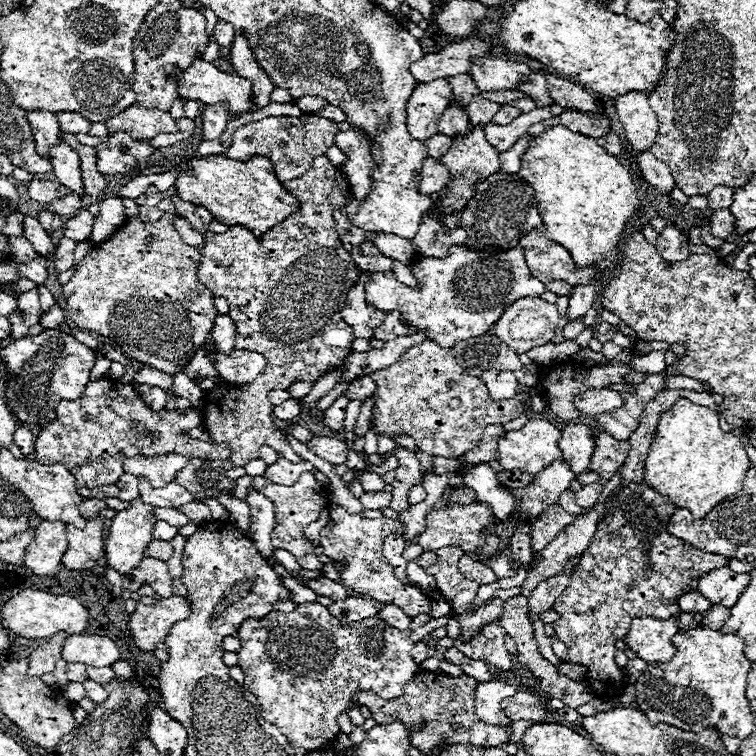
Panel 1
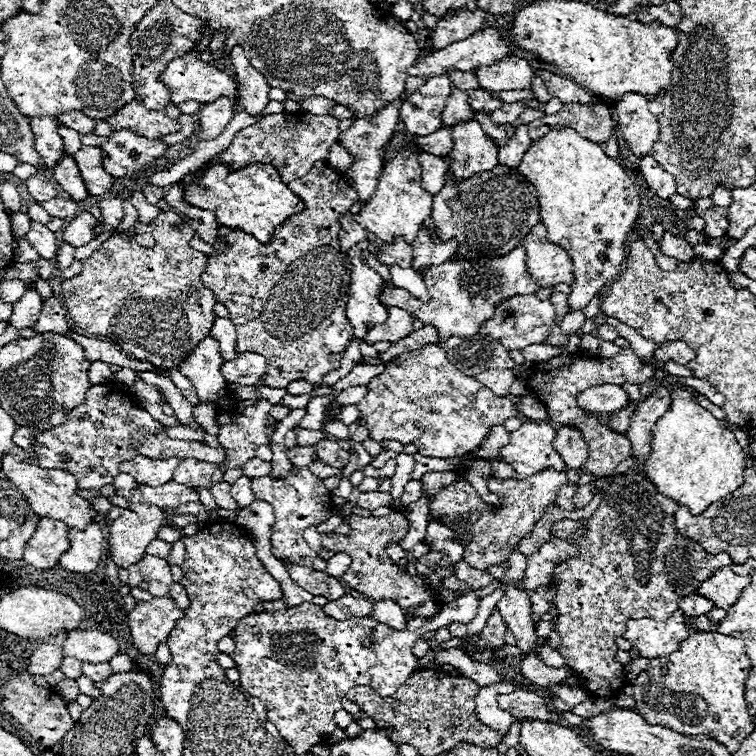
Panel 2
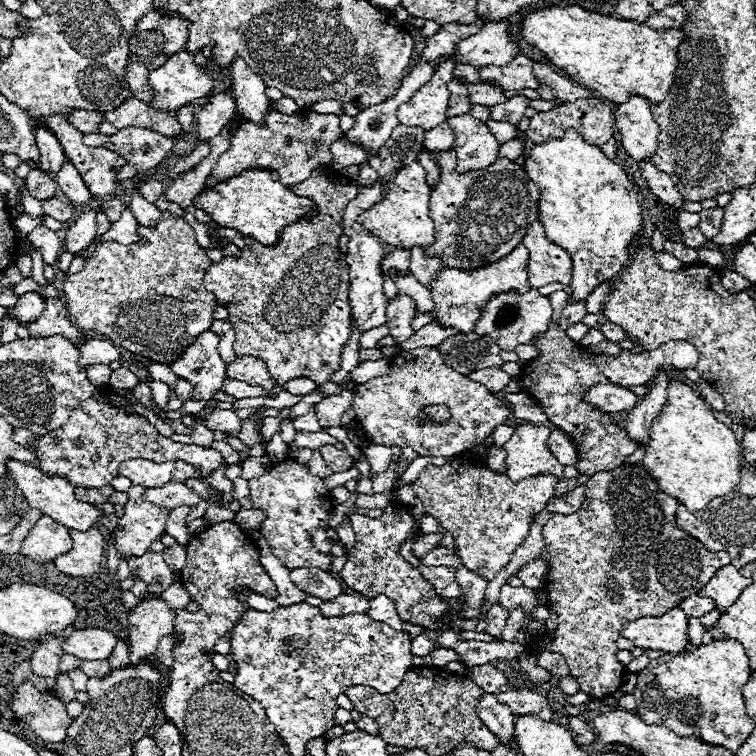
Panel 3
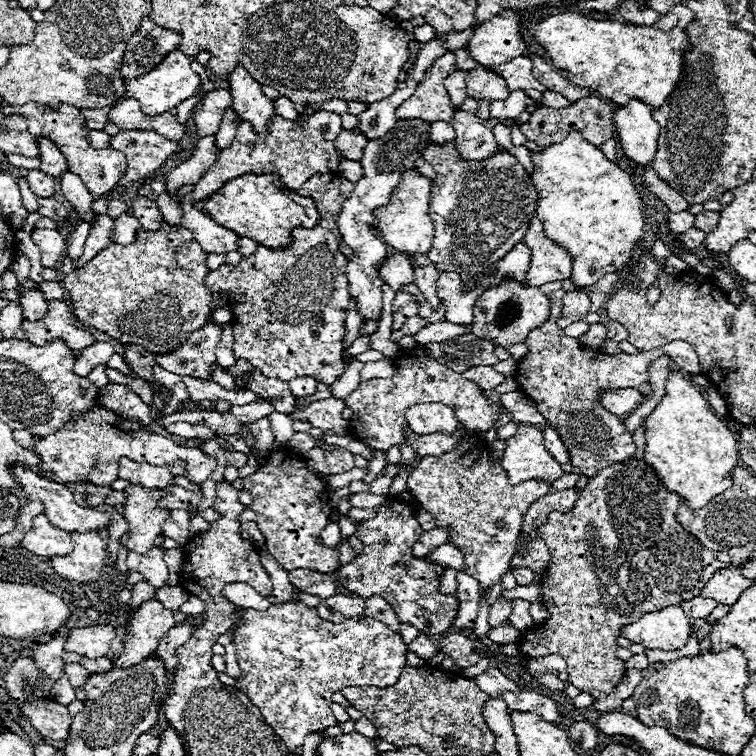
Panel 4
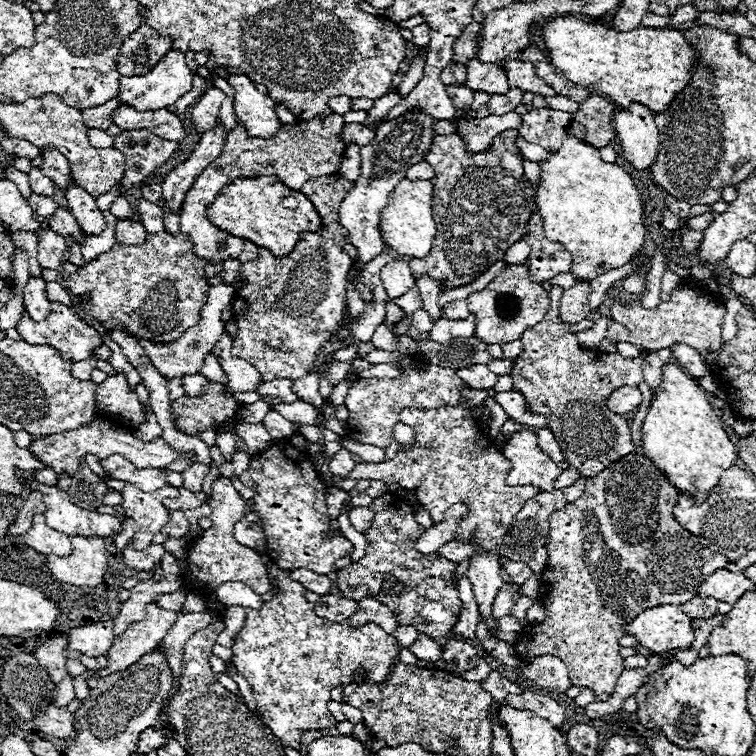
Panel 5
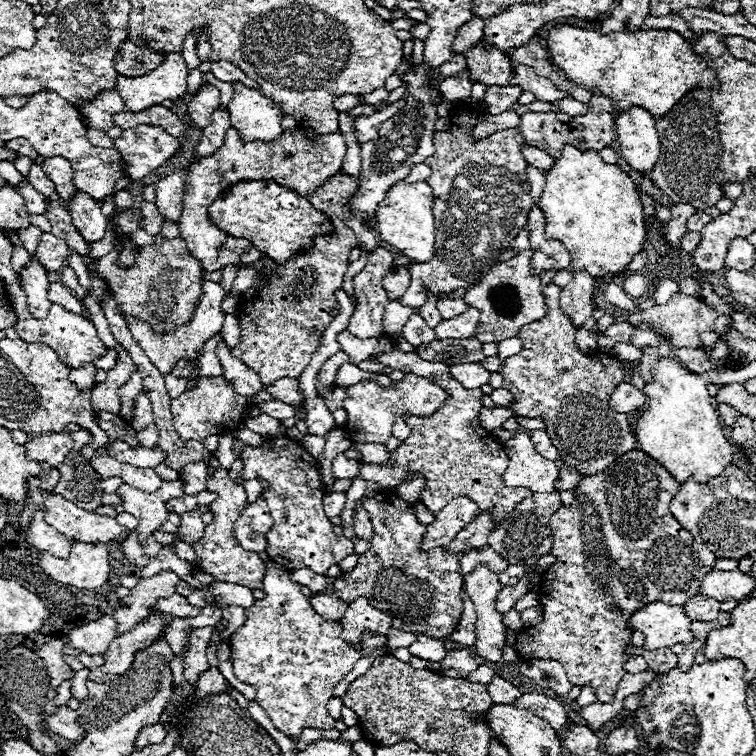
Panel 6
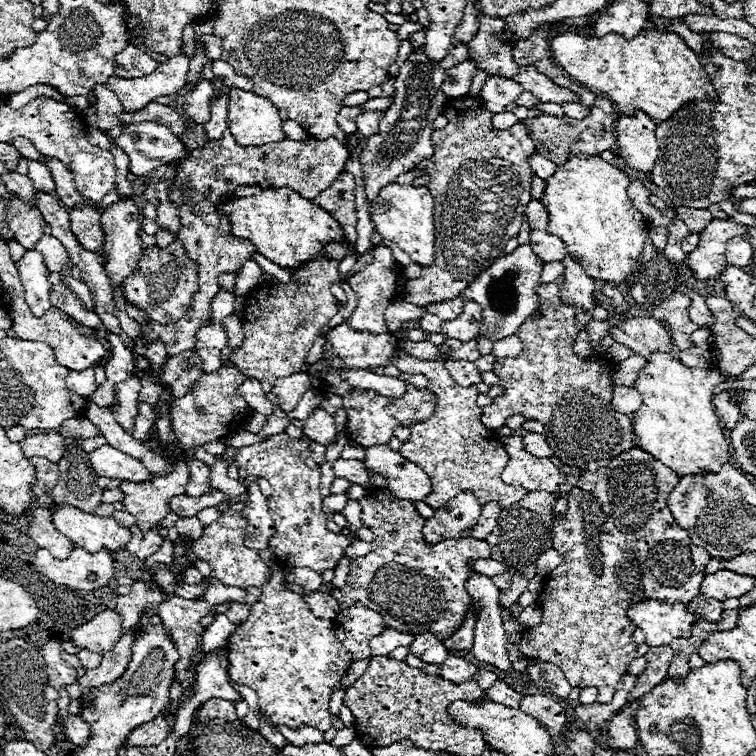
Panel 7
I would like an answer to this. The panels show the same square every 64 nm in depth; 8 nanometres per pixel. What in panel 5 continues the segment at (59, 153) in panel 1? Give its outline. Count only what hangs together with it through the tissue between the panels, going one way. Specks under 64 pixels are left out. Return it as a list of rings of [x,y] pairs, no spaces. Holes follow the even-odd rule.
[[[74,182],[70,184],[70,188],[66,190],[64,196],[68,200],[68,210],[76,216],[76,222],[80,224],[84,234],[98,236],[104,232],[106,220],[104,220],[102,212],[98,210],[94,196],[90,196],[86,190],[76,186]]]

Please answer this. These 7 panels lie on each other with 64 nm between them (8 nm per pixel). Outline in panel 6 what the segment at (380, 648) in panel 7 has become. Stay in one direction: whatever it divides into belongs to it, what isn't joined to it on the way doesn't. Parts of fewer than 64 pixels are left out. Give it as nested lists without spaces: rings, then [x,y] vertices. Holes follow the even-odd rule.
[[[390,628],[386,632],[386,636],[388,636],[388,646],[392,650],[394,648],[408,648],[416,640],[414,632],[402,632],[402,630],[396,630],[396,628]]]

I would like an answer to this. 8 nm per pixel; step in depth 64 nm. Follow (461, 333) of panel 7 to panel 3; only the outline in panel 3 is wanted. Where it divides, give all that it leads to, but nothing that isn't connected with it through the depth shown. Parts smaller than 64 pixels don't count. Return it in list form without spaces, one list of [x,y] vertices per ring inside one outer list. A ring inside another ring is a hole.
[[[436,322],[426,324],[424,328],[416,330],[406,342],[398,344],[398,350],[412,350],[412,348],[420,348],[420,346],[438,346],[440,342],[444,342],[450,336],[456,336],[460,332],[456,332],[456,328],[444,328]]]

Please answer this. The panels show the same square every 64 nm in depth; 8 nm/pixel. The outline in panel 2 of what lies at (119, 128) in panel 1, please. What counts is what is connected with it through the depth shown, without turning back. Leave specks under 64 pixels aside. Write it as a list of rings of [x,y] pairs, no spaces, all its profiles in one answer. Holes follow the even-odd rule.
[[[132,100],[126,106],[122,106],[116,114],[108,116],[106,122],[114,130],[130,128],[148,138],[166,136],[180,130],[180,124],[174,118],[168,118],[164,110],[148,110],[142,104],[138,104],[138,100]]]

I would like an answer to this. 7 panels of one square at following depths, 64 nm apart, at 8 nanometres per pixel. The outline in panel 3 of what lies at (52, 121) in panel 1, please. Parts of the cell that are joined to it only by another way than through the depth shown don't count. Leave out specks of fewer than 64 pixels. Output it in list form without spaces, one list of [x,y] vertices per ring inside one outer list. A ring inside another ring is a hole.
[[[38,128],[34,134],[36,134],[38,150],[40,150],[40,164],[38,164],[38,168],[44,170],[44,172],[56,174],[62,168],[62,164],[66,162],[64,150],[60,148],[60,142],[46,128]]]

